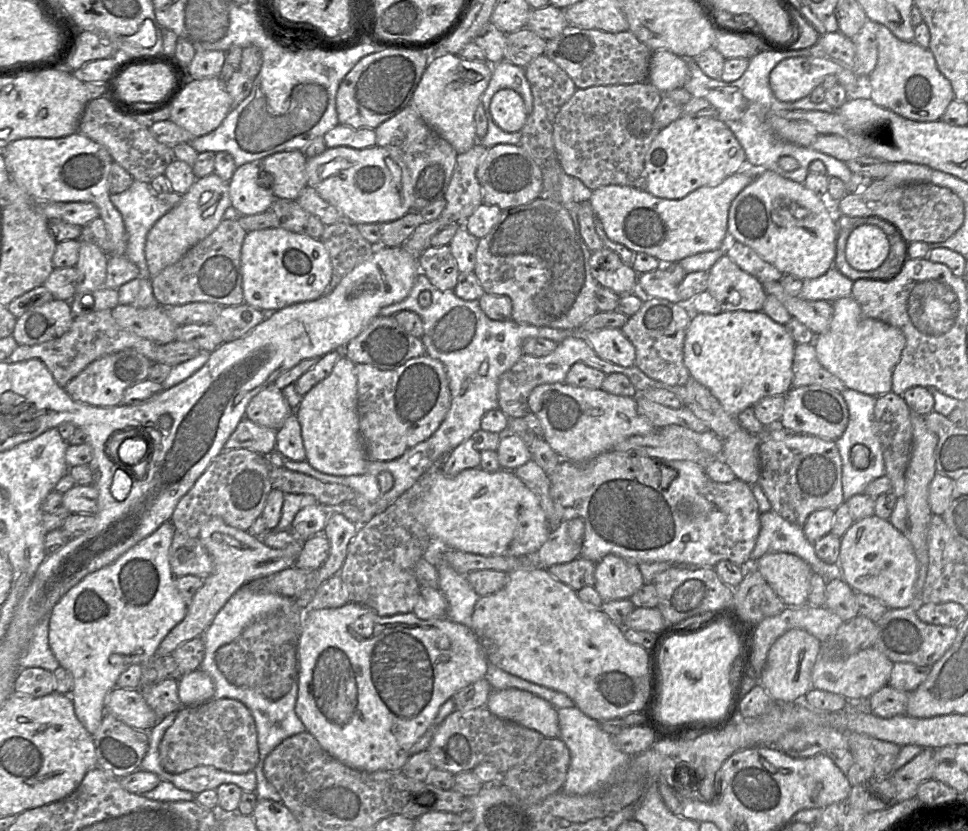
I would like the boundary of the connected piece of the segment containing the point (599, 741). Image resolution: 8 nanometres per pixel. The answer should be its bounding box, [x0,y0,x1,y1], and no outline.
[558,706,632,795]

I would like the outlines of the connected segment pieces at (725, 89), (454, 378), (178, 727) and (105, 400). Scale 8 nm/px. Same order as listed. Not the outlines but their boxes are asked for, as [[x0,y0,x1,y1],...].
[[683,50,852,184],[283,272,576,524],[159,698,259,774],[64,349,152,407]]

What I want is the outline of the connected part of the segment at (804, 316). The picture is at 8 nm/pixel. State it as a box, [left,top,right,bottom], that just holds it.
[762,282,833,334]

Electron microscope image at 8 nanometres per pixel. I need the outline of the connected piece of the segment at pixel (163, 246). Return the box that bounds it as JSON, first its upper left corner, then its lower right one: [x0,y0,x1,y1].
[145,173,231,278]

